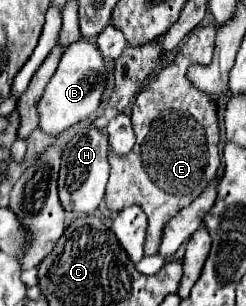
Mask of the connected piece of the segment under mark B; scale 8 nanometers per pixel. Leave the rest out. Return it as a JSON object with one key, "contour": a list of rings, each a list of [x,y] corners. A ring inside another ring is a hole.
{"contour":[[[79,39],[71,43],[63,51],[59,67],[51,77],[51,81],[47,83],[45,93],[41,97],[41,103],[39,103],[41,131],[45,131],[47,135],[59,135],[71,125],[79,123],[81,119],[93,115],[101,105],[105,85],[107,85],[107,65],[103,57],[99,57],[99,51],[95,49],[95,45],[91,45],[91,41],[87,39]]]}

